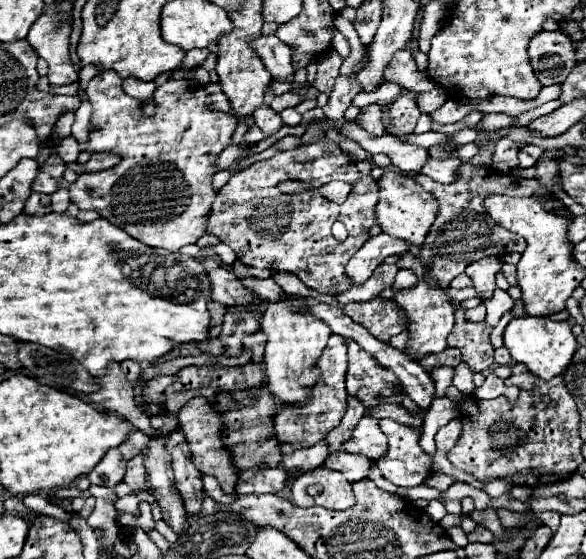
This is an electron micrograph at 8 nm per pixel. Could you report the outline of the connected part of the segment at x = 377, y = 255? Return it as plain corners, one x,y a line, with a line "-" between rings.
380,234
380,236
372,236
346,264
346,274
354,280
354,284
362,284
366,278
370,278
370,274
374,272
374,268
378,264
384,262
386,256
392,254
402,254
410,248
410,242
404,242
402,238
392,238
388,234

